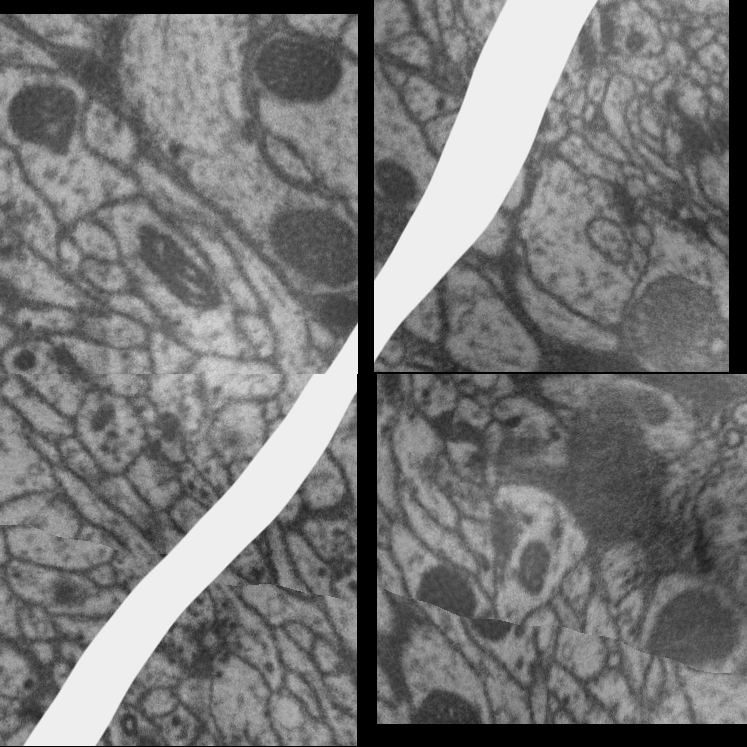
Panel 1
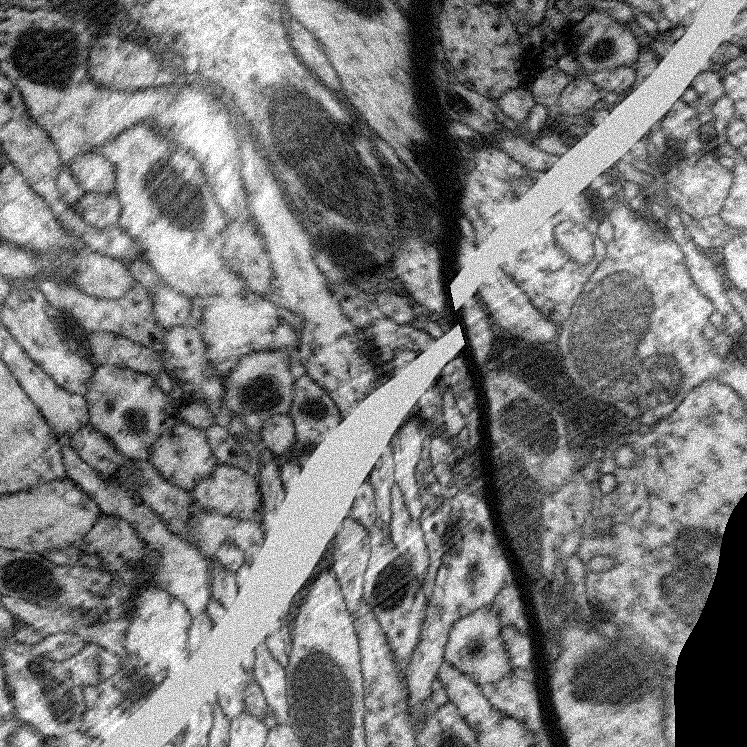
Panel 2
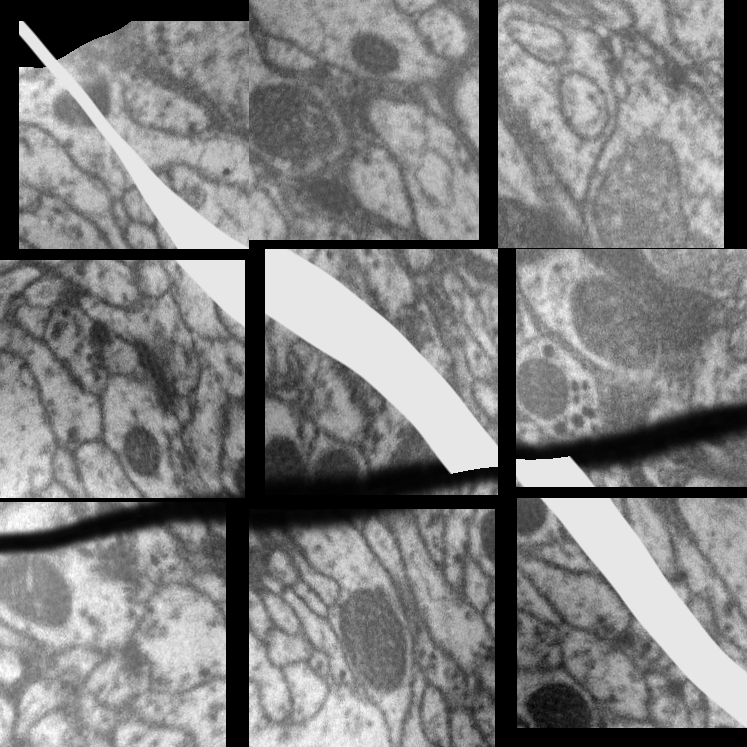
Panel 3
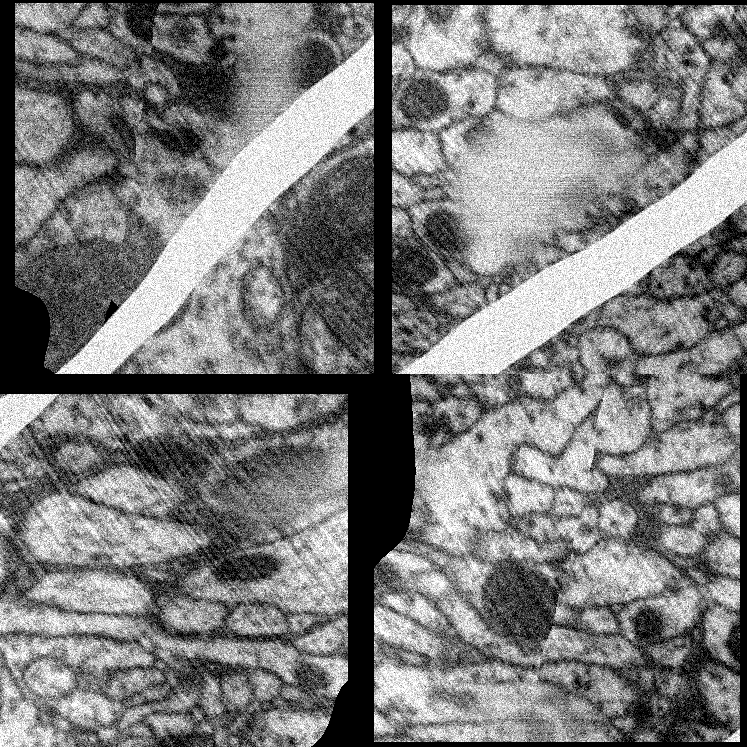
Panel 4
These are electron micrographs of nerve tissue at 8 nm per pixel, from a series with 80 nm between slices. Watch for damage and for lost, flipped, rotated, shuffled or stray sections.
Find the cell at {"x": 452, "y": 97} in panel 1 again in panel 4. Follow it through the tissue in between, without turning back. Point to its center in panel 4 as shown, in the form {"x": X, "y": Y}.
{"x": 254, "y": 620}

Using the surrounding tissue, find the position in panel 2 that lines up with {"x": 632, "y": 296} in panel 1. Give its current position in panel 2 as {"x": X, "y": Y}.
{"x": 586, "y": 289}

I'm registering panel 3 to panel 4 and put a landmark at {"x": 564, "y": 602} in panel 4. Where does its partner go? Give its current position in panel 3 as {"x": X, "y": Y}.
{"x": 381, "y": 581}

